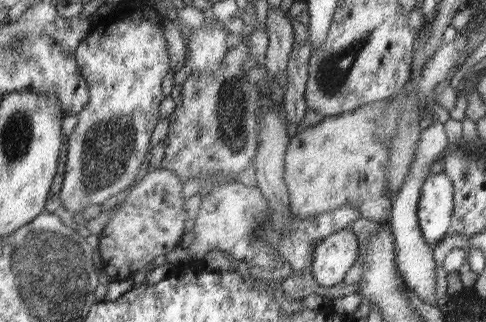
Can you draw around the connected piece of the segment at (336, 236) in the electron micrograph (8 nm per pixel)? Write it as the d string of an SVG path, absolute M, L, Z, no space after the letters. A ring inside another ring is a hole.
M351 227L341 229L316 245L310 272L320 287L333 289L343 283L345 273L359 257L357 236Z

